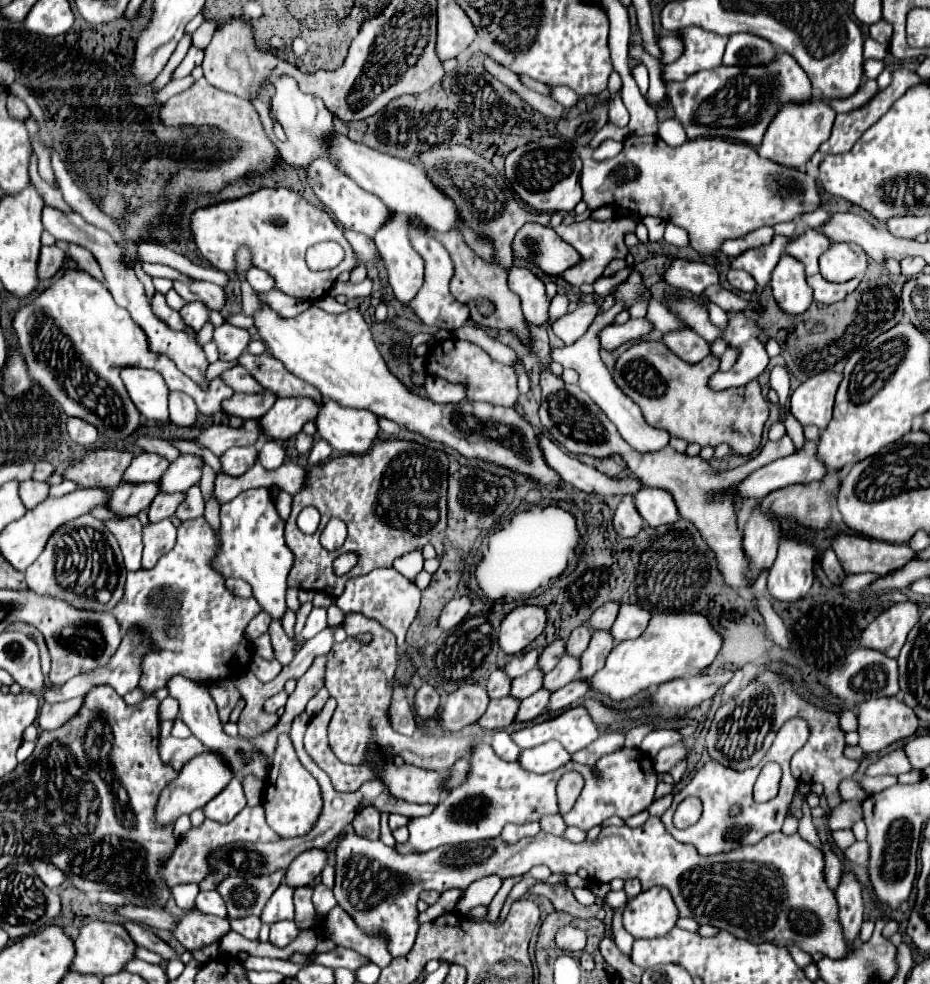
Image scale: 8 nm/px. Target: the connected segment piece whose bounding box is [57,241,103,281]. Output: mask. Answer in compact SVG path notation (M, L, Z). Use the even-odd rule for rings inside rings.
M57 241L57 245L67 253L67 257L71 257L73 261L77 261L77 265L79 265L83 271L87 271L91 277L103 281L103 273L101 273L101 267L99 267L97 259L95 259L85 247L73 245L73 243L65 243L65 245L63 245L63 241Z

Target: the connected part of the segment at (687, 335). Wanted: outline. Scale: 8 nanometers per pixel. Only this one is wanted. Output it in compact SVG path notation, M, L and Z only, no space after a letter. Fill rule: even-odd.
M691 329L667 333L665 335L665 345L677 357L681 357L687 363L699 363L703 357L707 357L711 353L711 347L707 345L707 341Z

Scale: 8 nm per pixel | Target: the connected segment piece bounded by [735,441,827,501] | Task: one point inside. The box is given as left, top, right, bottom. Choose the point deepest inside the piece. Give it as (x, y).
(801, 467)

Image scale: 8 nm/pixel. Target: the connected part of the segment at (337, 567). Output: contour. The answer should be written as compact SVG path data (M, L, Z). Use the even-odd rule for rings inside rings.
M345 553L345 555L341 555L333 561L333 571L335 571L335 575L345 575L345 573L351 571L351 567L355 563L357 563L357 555L355 553Z

